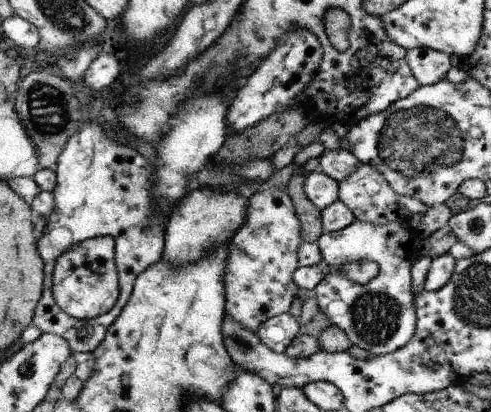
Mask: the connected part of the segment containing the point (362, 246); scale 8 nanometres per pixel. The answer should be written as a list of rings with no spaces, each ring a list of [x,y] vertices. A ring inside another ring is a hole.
[[[355,220],[343,230],[324,233],[317,241],[323,262],[326,266],[325,278],[311,293],[318,302],[319,308],[328,316],[333,326],[340,328],[353,346],[379,356],[397,352],[406,347],[413,339],[417,329],[416,297],[411,284],[411,269],[422,256],[424,239],[414,228],[404,228],[403,222],[390,222],[384,225]],[[359,261],[372,261],[378,267],[378,273],[367,284],[359,284],[345,276],[344,266]]]

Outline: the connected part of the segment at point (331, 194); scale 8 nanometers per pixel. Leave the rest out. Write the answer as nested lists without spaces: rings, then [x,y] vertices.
[[[312,172],[306,180],[306,197],[322,212],[340,200],[340,182],[324,172]]]

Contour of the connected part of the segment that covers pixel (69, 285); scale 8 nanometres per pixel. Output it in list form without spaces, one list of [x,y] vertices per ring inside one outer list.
[[[101,235],[86,239],[69,248],[57,260],[53,271],[53,297],[57,305],[71,317],[92,320],[110,312],[119,295],[119,278],[115,265],[115,242],[112,236]]]

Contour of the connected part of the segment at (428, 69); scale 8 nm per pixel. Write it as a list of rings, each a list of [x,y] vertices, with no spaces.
[[[430,47],[410,49],[406,53],[406,60],[421,86],[433,85],[446,80],[446,73],[452,67],[449,53]]]

